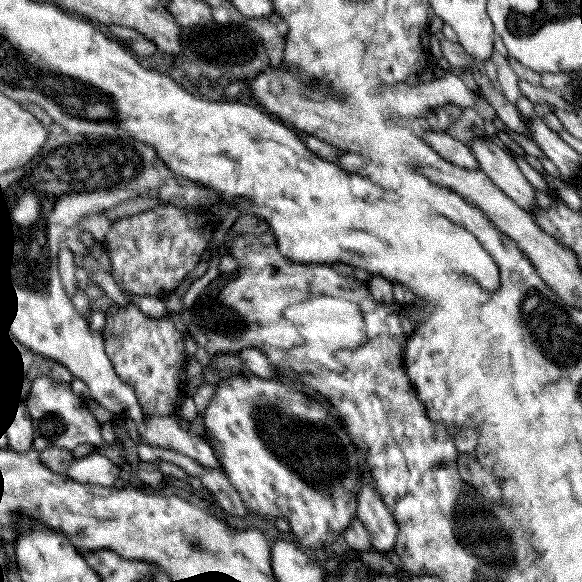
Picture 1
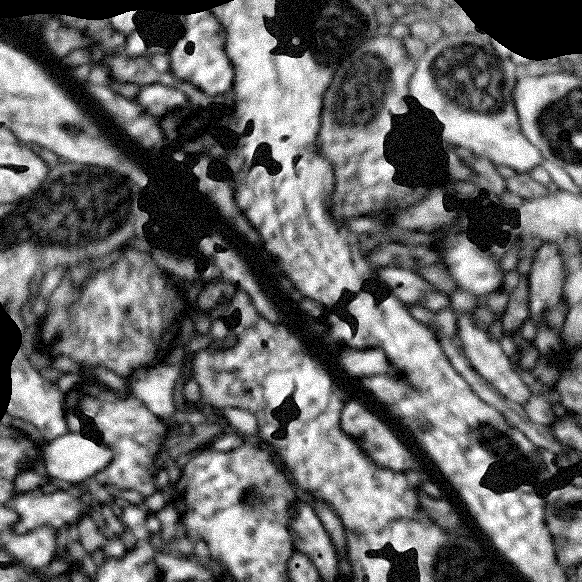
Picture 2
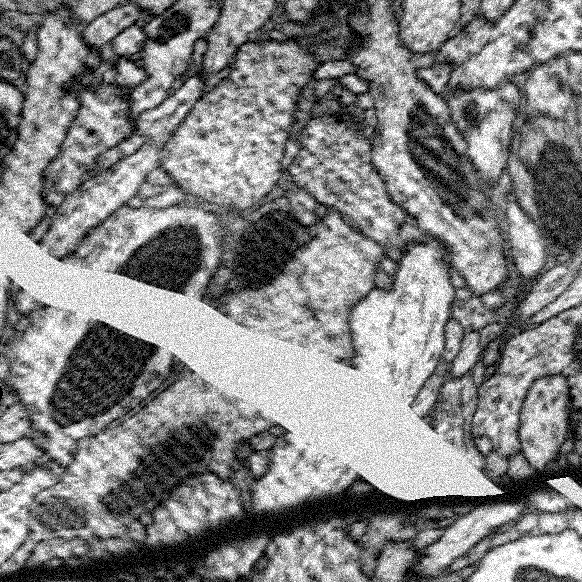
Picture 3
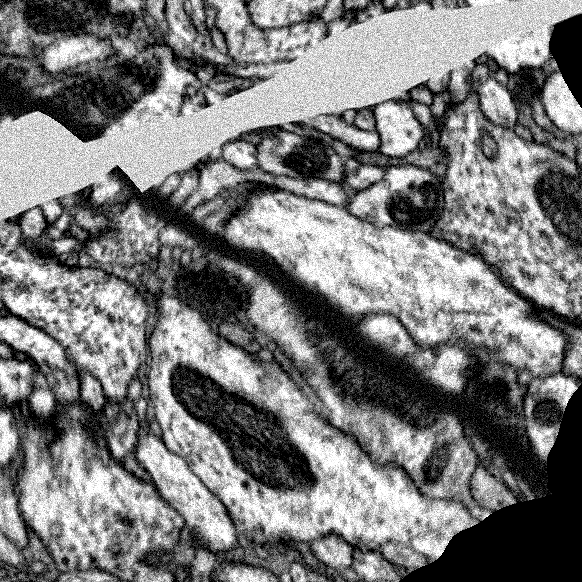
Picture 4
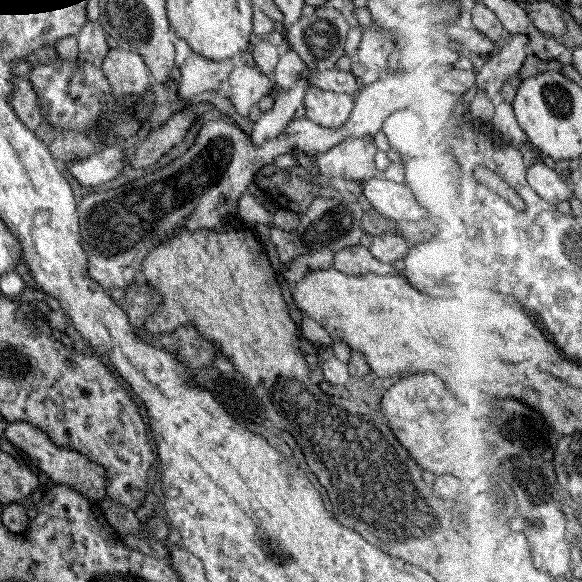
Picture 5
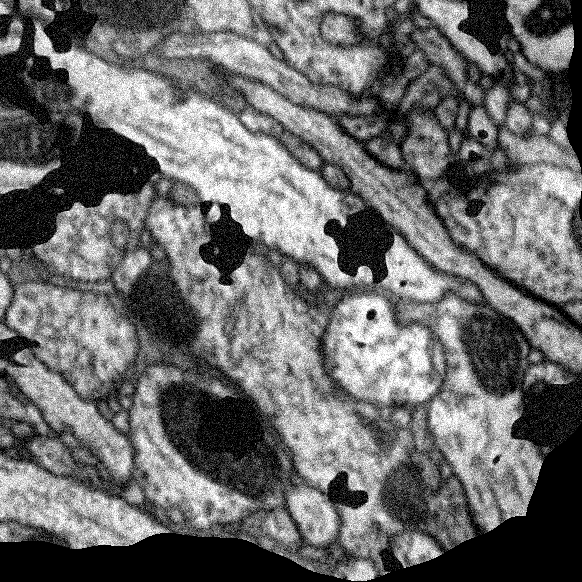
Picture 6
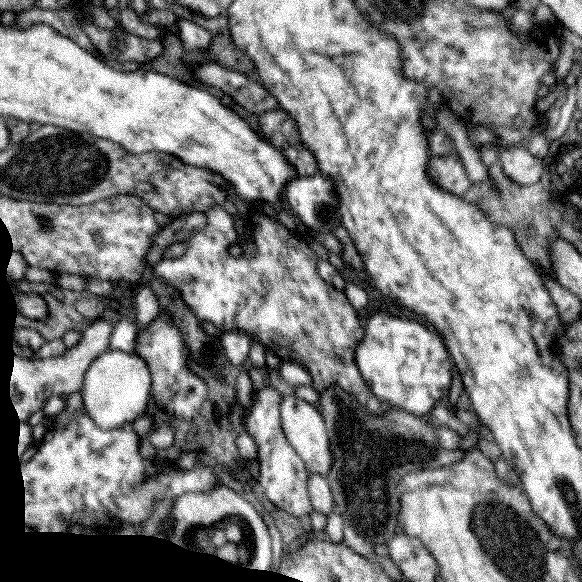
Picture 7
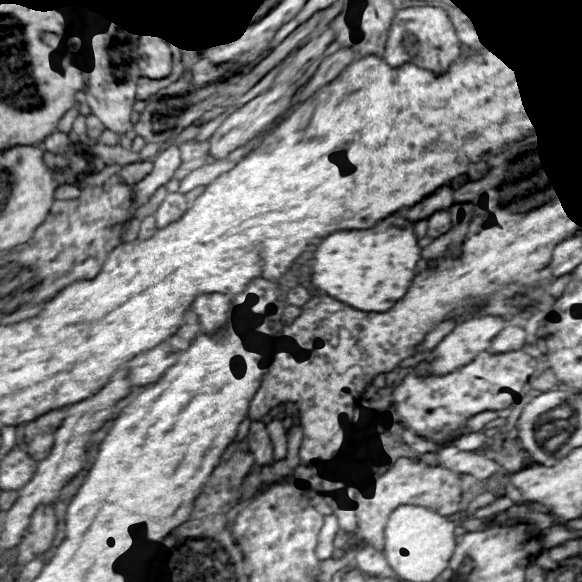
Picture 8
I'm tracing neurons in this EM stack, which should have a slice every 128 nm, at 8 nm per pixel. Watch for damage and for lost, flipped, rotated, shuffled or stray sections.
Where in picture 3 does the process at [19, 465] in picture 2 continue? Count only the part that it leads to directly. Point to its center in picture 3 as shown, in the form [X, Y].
[170, 39]

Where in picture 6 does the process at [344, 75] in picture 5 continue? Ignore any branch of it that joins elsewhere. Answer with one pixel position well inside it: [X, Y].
[431, 42]

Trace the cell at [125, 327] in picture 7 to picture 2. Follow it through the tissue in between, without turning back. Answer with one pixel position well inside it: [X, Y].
[156, 389]

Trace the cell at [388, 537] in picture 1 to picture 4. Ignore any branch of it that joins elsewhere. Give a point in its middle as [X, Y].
[370, 567]

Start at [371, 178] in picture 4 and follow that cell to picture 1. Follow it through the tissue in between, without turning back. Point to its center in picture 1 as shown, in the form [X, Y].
[457, 154]

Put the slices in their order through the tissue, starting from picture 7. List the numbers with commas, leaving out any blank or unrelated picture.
7, 8, 2, 1, 6, 3, 4, 5

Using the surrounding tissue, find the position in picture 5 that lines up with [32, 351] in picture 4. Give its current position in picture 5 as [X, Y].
[36, 463]

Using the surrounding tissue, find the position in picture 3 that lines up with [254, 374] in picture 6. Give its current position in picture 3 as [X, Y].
[176, 391]

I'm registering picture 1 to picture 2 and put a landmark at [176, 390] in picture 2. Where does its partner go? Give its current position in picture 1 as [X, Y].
[182, 322]

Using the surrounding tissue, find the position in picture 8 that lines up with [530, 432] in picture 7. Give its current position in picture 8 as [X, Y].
[440, 135]

